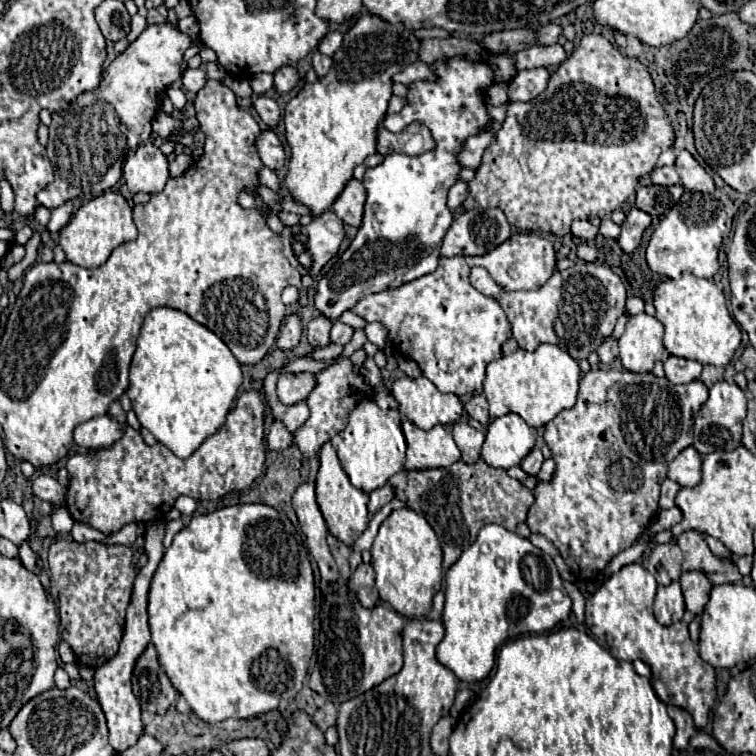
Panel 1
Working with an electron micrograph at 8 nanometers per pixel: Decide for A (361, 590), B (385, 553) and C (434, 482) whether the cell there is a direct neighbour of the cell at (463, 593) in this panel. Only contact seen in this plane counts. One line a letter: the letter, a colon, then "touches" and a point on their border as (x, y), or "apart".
A: apart
B: touches (443, 580)
C: touches (476, 538)

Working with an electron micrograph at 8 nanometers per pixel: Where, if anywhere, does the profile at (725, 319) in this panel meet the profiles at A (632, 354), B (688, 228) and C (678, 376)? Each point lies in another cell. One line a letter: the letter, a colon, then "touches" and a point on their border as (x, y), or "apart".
A: touches (663, 333)
B: touches (690, 273)
C: touches (687, 358)

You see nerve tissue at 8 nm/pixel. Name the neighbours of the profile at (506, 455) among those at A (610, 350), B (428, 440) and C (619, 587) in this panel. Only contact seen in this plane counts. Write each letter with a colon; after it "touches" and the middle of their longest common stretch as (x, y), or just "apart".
A: apart
B: apart
C: apart

